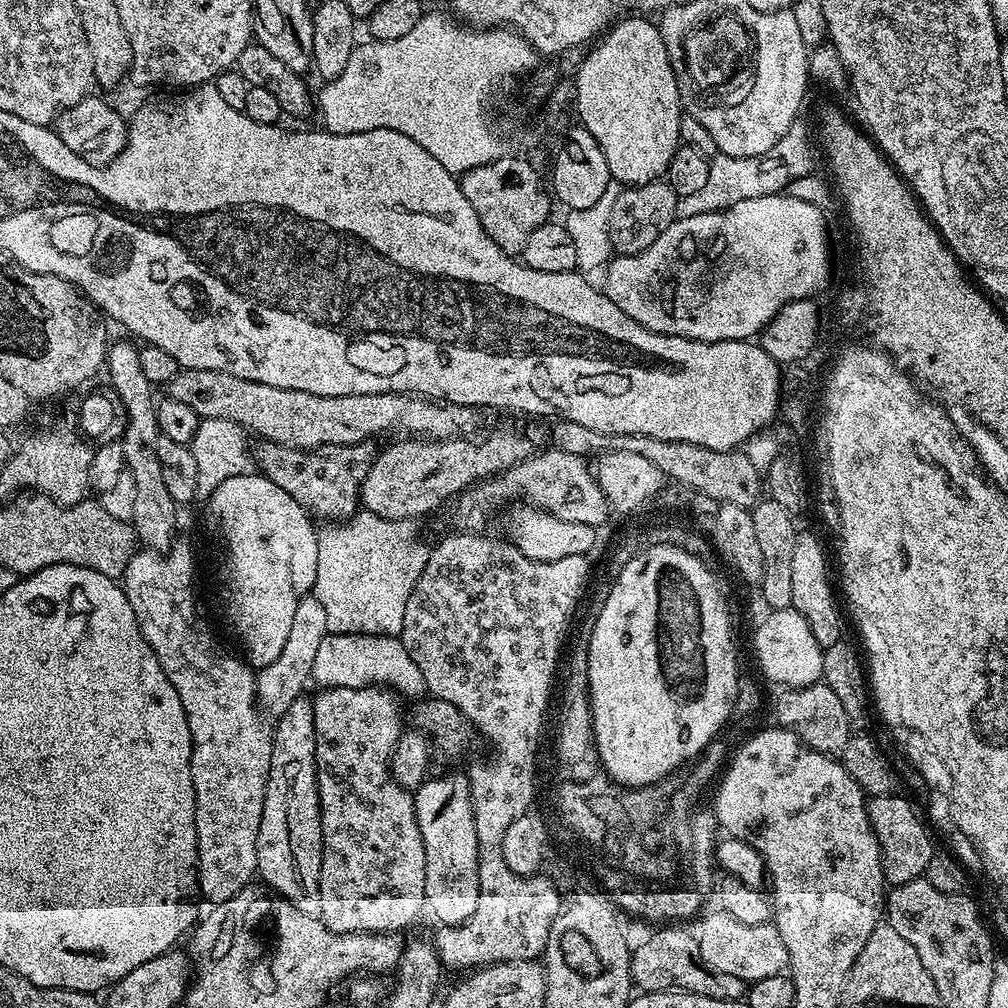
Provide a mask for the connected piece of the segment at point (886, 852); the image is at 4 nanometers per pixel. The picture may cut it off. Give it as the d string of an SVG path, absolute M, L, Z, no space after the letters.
M900 795L874 796L867 801L870 826L878 838L880 857L884 863L884 879L892 886L921 879L934 851L932 836L920 821L915 806Z

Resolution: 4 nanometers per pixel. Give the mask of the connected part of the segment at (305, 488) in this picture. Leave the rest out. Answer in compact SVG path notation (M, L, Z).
M260 440L257 445L255 467L267 480L274 482L274 486L282 486L309 516L320 522L343 522L356 515L361 507L360 487L378 452L375 443L327 444L307 450L283 448L269 440Z

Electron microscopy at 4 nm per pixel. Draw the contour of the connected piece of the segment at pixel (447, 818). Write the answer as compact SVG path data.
M467 775L432 779L425 779L414 792L422 846L426 846L424 903L437 925L465 924L478 910L478 834L474 830L470 780Z

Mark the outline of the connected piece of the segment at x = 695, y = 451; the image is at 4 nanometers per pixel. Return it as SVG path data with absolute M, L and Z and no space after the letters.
M569 420L555 421L552 428L551 445L564 453L575 456L591 457L601 452L629 452L647 458L669 481L675 481L682 487L708 495L710 499L732 504L734 507L751 510L762 496L762 476L747 458L744 450L723 452L710 450L706 446L698 446L681 440L663 440L650 438L646 434L606 434L598 430L590 430Z

